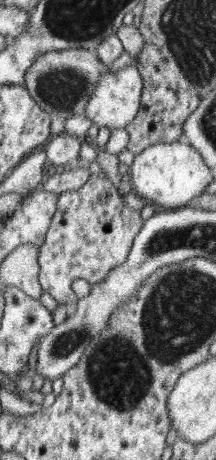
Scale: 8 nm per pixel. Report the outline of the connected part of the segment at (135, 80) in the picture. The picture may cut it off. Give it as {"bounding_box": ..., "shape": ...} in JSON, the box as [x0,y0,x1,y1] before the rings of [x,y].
{"bounding_box":[83,63,143,130],"shape":[[[135,63],[118,69],[116,72],[110,71],[102,74],[95,85],[92,98],[89,98],[83,114],[91,120],[93,125],[97,124],[99,128],[105,126],[105,128],[110,130],[117,128],[125,129],[139,112],[142,90],[143,79]]]}

